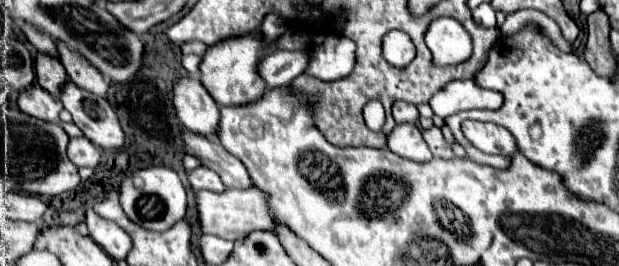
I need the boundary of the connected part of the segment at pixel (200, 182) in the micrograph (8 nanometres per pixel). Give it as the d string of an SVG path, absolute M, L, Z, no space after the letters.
M198 167L198 169L190 171L188 181L190 181L190 187L194 191L202 191L202 189L208 189L208 191L224 191L226 189L222 185L220 177L214 171L206 169L206 167Z

